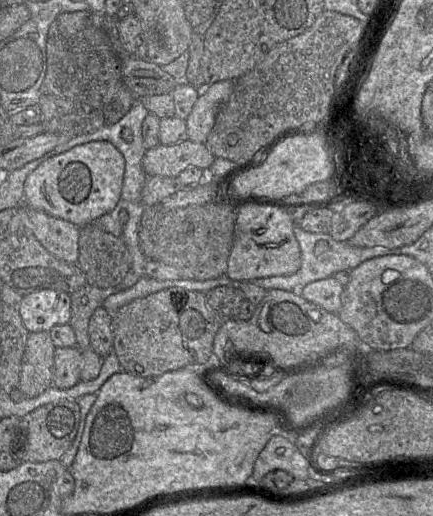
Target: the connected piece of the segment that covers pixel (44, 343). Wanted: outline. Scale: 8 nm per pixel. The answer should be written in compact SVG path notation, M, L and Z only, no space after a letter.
M49 332L29 333L17 388L23 398L34 398L52 386L55 346Z

